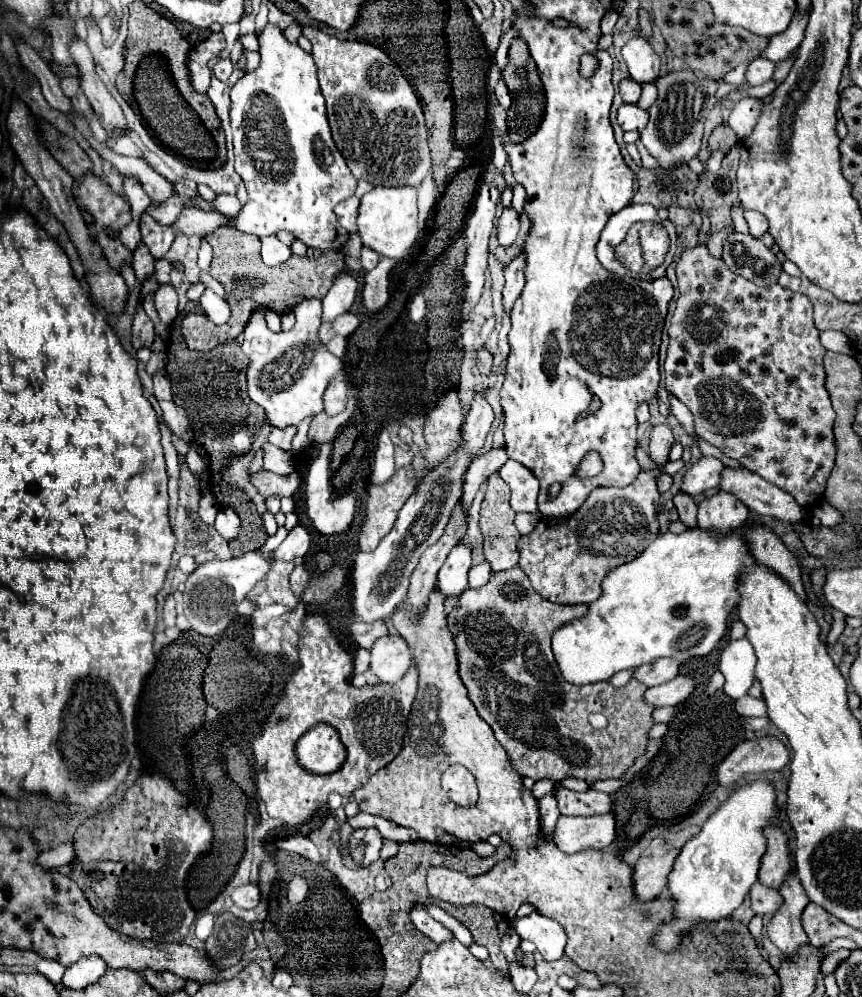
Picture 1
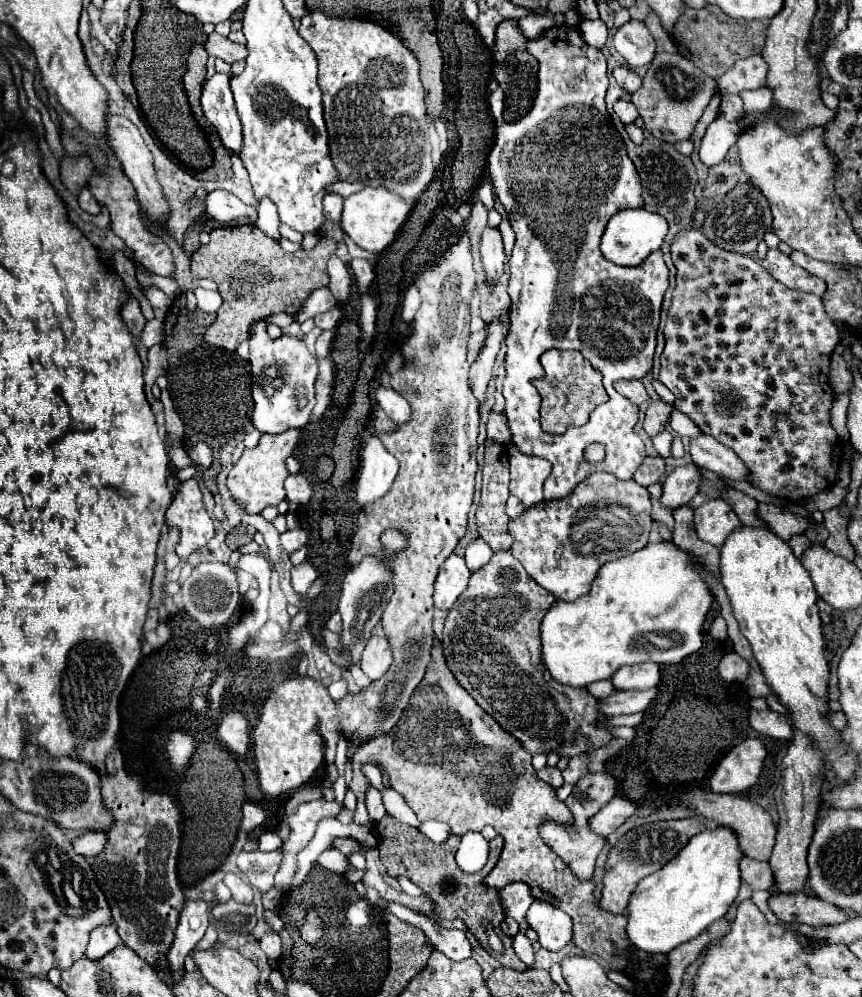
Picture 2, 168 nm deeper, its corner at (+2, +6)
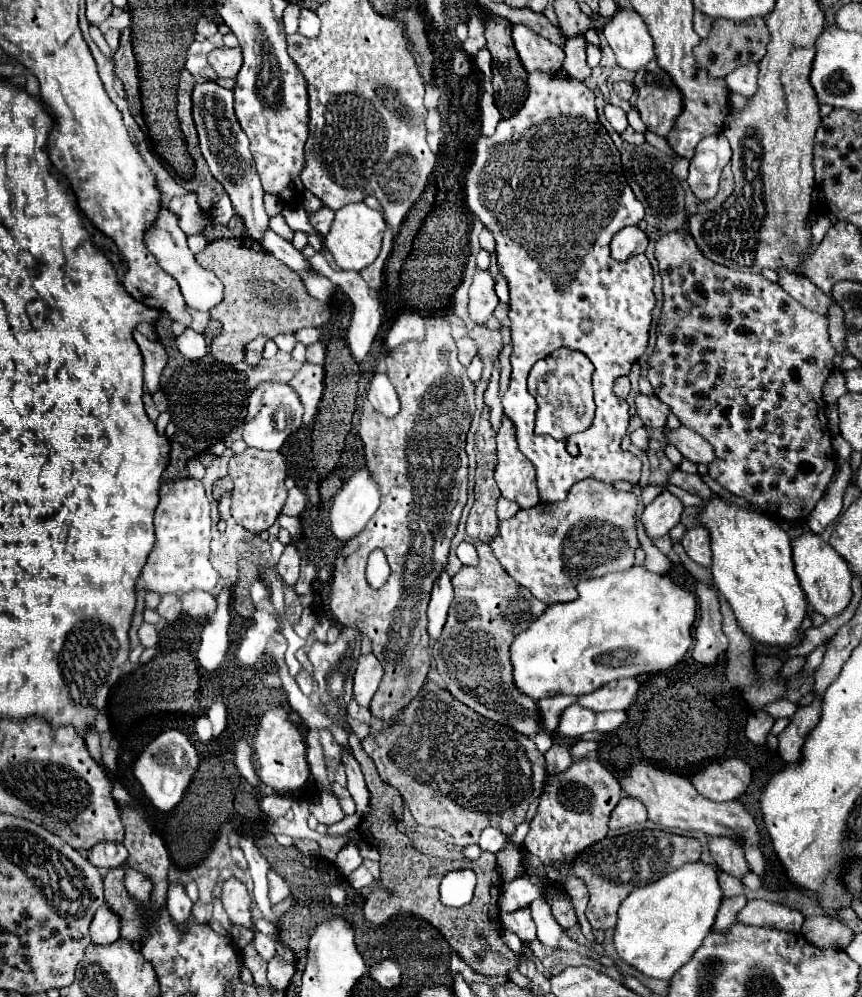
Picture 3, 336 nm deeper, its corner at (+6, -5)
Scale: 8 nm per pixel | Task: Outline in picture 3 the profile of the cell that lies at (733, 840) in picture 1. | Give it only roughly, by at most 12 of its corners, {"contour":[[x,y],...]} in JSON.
{"contour":[[686,862],[632,890],[614,946],[670,980],[712,930],[718,868]]}

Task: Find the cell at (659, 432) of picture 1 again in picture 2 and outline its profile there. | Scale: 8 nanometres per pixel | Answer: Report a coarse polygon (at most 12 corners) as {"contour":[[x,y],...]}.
{"contour":[[662,399],[646,409],[644,431],[652,437],[666,429],[674,407]]}

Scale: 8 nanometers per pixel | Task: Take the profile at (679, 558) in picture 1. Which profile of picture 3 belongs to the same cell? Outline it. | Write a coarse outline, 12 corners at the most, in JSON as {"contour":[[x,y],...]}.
{"contour":[[632,566],[510,646],[540,700],[676,666],[698,602]]}

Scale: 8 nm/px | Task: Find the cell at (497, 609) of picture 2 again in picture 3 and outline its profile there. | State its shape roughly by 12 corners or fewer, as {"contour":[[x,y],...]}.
{"contour":[[488,544],[452,578],[432,654],[448,692],[534,738],[510,646],[546,604]]}

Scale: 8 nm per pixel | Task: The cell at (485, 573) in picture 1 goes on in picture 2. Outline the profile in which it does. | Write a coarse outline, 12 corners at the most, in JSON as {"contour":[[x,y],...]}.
{"contour":[[480,537],[470,541],[464,557],[470,571],[490,561],[494,551]]}

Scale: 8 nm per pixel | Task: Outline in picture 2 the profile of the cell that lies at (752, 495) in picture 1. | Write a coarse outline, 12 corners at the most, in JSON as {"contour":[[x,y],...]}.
{"contour":[[706,433],[690,439],[698,467],[744,479],[738,455]]}

